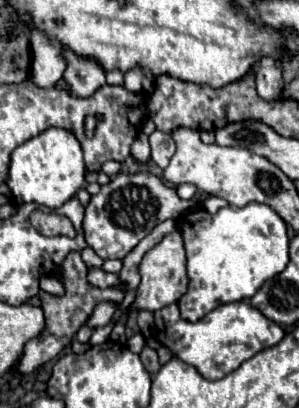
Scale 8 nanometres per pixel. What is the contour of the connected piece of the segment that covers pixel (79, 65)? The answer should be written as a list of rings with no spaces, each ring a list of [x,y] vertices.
[[[64,50],[64,56],[68,62],[64,80],[66,80],[68,92],[72,92],[72,96],[88,98],[88,96],[92,96],[92,92],[96,92],[96,88],[102,88],[106,84],[104,70],[94,60],[76,56],[70,50]]]

